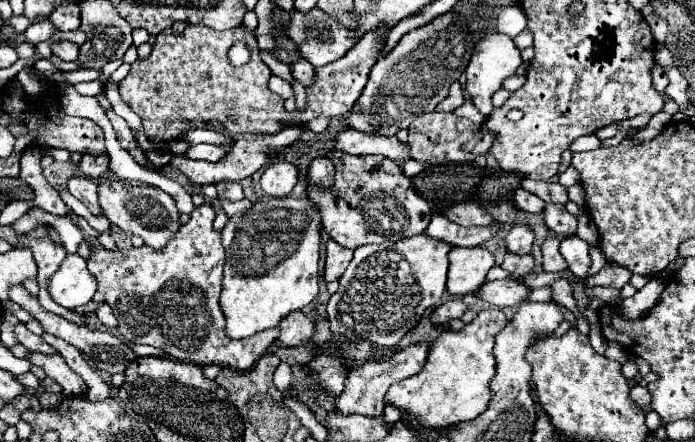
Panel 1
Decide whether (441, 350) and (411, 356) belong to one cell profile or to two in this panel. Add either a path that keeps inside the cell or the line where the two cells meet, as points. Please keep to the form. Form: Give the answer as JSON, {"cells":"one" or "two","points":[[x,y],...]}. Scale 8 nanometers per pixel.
{"cells":"two","points":[[384,403],[389,388],[396,381],[411,377],[425,367],[432,341]]}

